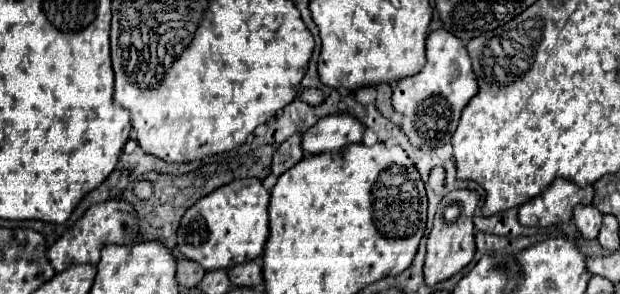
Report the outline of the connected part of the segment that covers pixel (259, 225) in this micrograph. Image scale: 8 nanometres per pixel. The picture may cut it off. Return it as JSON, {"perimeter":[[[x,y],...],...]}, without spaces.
{"perimeter":[[[256,177],[218,187],[184,213],[178,227],[178,251],[208,271],[230,269],[236,263],[258,259],[268,239],[268,201],[270,193]]]}

